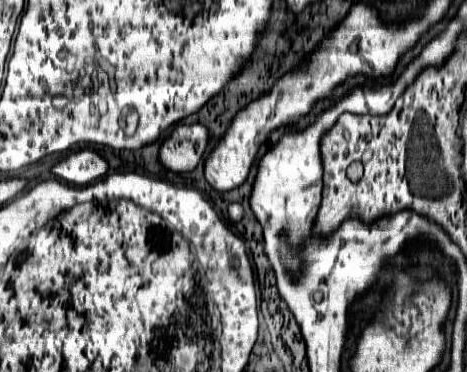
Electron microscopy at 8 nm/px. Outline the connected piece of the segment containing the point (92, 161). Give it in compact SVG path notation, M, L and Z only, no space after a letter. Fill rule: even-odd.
M79 151L53 167L53 173L75 185L89 185L107 173L107 161L95 151Z

